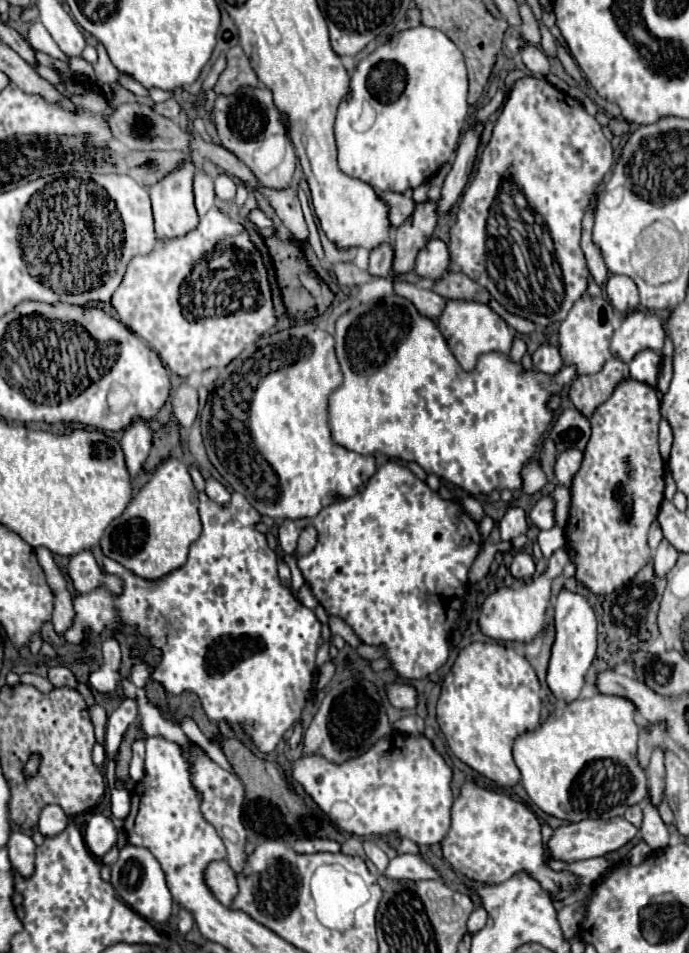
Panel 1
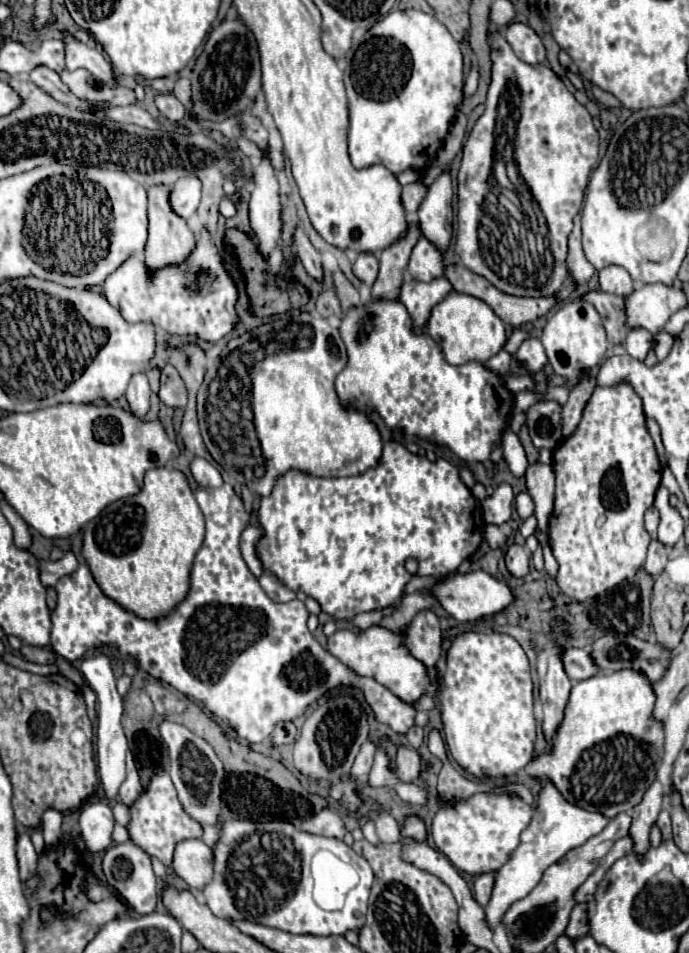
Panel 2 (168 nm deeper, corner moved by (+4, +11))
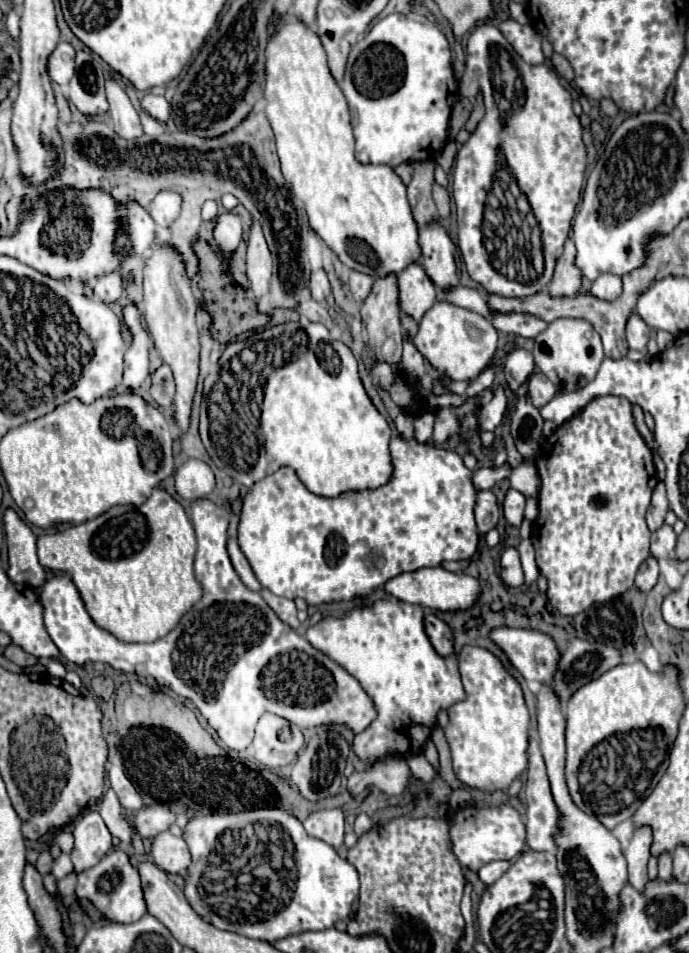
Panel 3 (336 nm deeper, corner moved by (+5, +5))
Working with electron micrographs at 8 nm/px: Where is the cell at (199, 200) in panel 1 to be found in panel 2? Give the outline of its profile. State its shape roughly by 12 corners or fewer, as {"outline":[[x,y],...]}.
{"outline":[[196,175],[172,185],[170,205],[188,219],[196,213],[202,183]]}

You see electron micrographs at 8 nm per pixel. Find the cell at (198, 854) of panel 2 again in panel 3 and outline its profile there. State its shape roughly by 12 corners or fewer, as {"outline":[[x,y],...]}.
{"outline":[[169,831],[153,837],[151,857],[167,873],[187,875],[187,843]]}

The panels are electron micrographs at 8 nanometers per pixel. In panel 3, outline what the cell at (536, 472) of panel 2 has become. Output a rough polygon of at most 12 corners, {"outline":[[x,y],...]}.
{"outline":[[533,463],[513,469],[509,483],[525,497],[537,497],[539,475]]}

